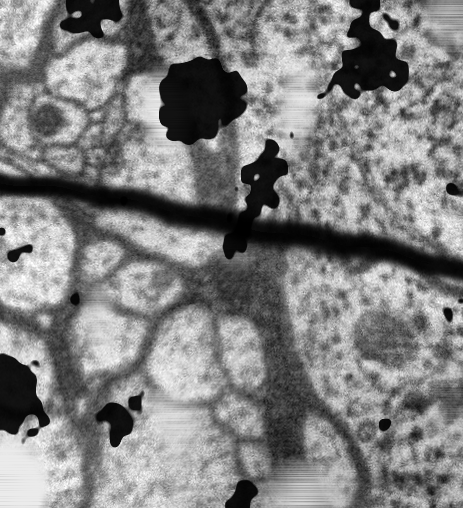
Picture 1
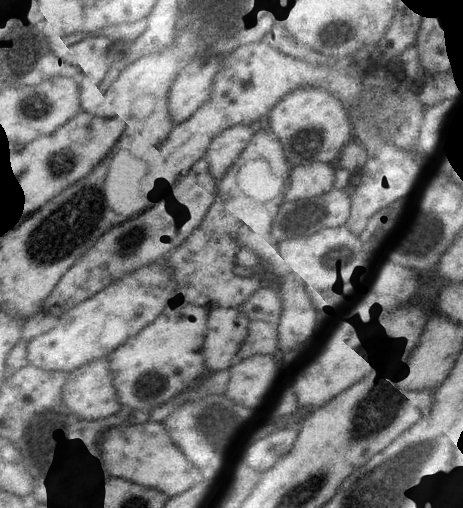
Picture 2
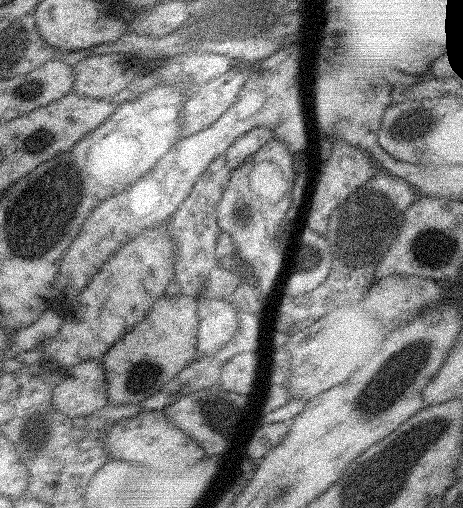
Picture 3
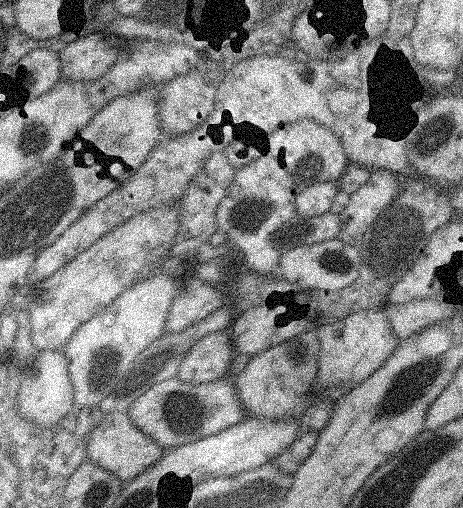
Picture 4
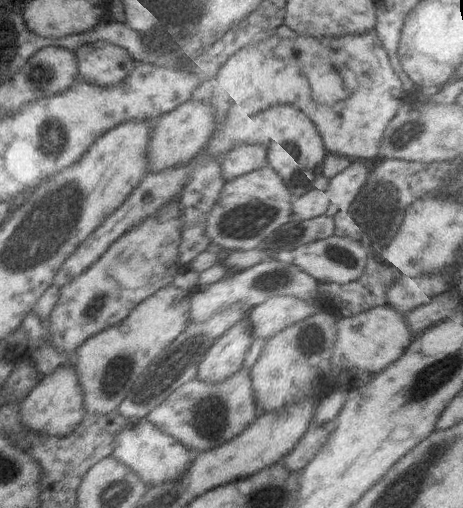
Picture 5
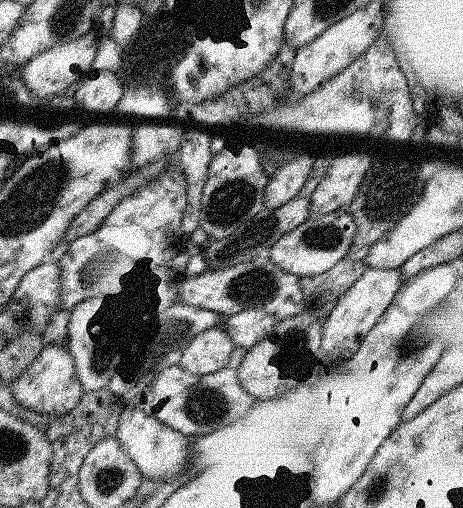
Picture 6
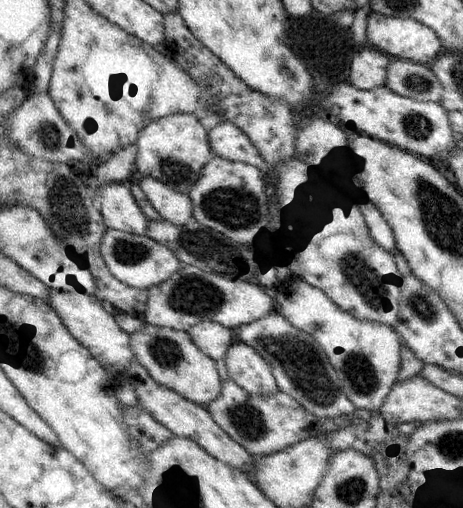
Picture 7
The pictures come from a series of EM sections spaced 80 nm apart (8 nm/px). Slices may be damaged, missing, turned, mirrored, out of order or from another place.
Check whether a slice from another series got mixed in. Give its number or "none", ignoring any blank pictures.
1

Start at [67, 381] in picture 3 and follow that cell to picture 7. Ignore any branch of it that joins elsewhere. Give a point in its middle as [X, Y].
[414, 400]

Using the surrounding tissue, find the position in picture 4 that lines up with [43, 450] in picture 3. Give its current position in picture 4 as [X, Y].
[26, 455]

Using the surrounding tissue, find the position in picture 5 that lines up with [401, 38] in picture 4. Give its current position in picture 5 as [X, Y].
[389, 48]

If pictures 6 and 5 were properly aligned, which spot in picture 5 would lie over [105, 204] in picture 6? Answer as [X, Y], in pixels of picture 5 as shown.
[106, 232]

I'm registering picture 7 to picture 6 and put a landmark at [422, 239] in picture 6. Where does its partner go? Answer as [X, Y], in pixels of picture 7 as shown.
[38, 271]

